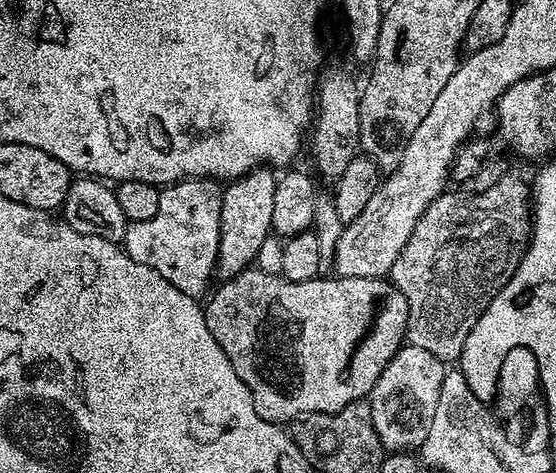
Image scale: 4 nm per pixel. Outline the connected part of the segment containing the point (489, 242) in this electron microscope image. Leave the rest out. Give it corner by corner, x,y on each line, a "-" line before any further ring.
514,173
497,180
493,188
466,197
444,192
425,208
389,275
409,304
406,341
425,348
444,364
458,363
465,336
517,272
533,221
528,183
514,178

